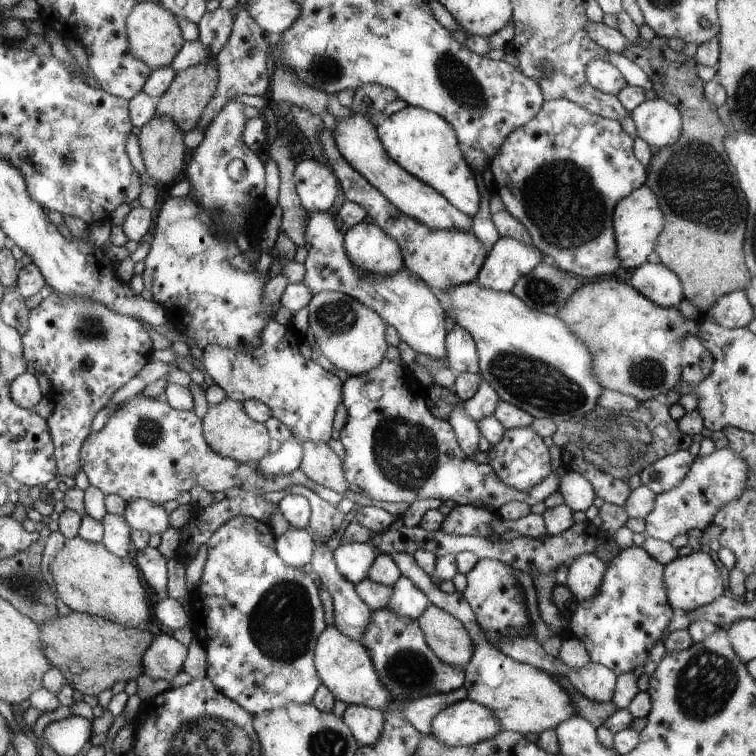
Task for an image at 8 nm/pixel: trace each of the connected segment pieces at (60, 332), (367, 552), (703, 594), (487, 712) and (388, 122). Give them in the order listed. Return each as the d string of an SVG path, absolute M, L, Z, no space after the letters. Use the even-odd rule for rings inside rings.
M51 293L29 311L23 354L29 365L28 372L42 372L48 378L48 396L55 407L47 423L54 438L60 476L74 477L80 472L80 455L94 416L108 404L118 388L148 364L150 350L150 336L136 317L122 316L82 296Z
M346 542L342 546L339 545L333 553L338 572L354 584L368 579L368 570L377 555L370 542L364 544Z
M692 552L685 556L675 558L668 565L668 592L672 596L672 608L680 612L691 612L696 608L710 604L713 600L726 594L726 582L718 572L714 560L706 552Z
M466 699L436 716L432 735L450 747L465 747L492 740L503 730L494 709Z
M410 105L380 119L380 136L384 136L383 147L392 152L392 160L400 160L400 164L404 164L404 168L408 168L412 176L420 176L424 184L437 189L452 205L468 216L474 217L480 212L480 192L474 182L471 165L463 155L455 128L442 116Z

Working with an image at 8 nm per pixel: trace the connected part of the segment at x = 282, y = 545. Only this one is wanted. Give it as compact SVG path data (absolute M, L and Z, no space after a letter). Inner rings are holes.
M292 528L286 530L276 540L276 552L288 564L302 568L314 556L314 538L306 529Z

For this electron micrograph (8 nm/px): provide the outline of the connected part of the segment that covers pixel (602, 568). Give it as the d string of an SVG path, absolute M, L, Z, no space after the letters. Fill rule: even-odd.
M582 554L572 566L568 566L567 586L577 602L586 602L600 592L606 574L607 562L595 554Z

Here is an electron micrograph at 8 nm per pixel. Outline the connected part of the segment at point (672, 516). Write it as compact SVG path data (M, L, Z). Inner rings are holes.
M731 448L716 449L704 458L697 456L678 486L656 495L652 512L643 518L643 534L670 543L676 536L688 534L690 530L699 528L704 531L707 526L712 525L720 508L743 495L749 479L747 459L740 456L740 453L732 452Z

